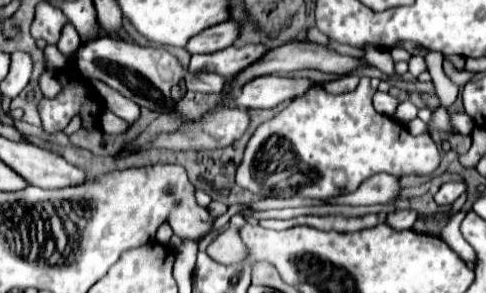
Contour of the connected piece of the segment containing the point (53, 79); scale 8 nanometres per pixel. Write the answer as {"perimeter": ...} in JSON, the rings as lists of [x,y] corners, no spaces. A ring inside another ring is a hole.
{"perimeter":[[[47,70],[47,72],[41,76],[39,86],[41,86],[41,90],[43,90],[43,96],[45,96],[45,98],[55,98],[55,96],[61,92],[59,78],[57,78],[57,74],[53,74],[51,70]]]}

